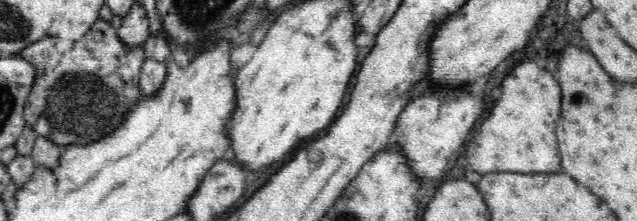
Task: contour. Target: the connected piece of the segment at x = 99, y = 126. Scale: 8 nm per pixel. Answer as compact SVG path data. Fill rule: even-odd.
M101 18L80 42L46 38L26 46L17 55L37 70L25 104L25 123L37 136L45 136L63 148L108 136L141 96L138 77L145 61L143 45L127 48L110 22Z

